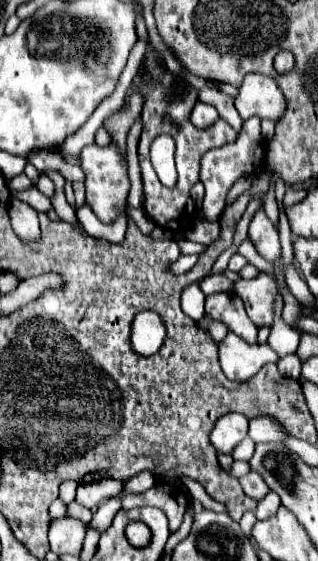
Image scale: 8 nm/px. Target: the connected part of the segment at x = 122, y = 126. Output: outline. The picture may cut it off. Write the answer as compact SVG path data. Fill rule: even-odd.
M133 93L129 107L117 111L115 115L111 115L111 117L105 121L105 127L109 129L113 141L121 147L121 153L125 153L125 135L127 135L129 127L133 125L135 117L141 113L143 103L145 103L145 97L143 97L141 93Z

